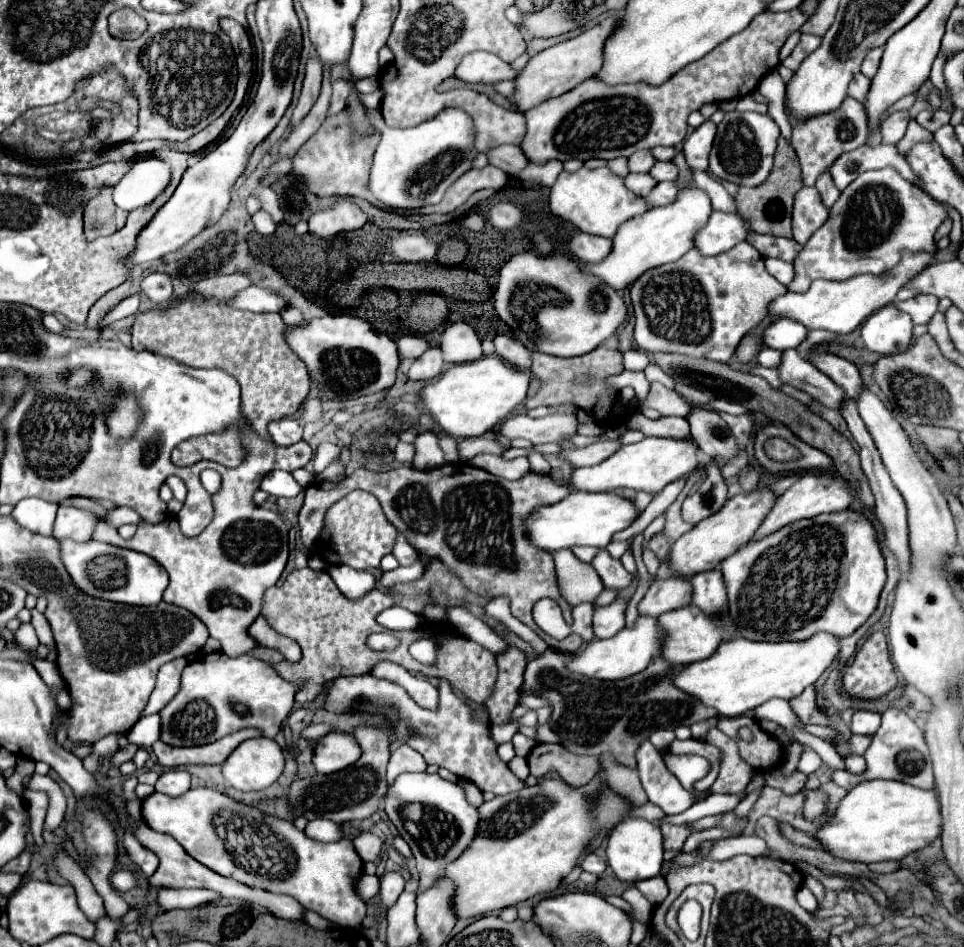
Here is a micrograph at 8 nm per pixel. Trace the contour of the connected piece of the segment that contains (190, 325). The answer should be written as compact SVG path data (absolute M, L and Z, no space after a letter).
M218 275L204 279L196 285L196 291L206 297L204 303L190 303L180 301L174 307L168 309L156 309L146 311L144 315L138 315L132 327L132 349L134 351L152 351L164 357L172 357L178 363L184 363L188 367L220 367L228 371L242 387L242 405L240 413L250 423L248 427L258 433L262 439L272 441L268 433L268 423L280 421L284 417L294 415L302 401L308 397L310 391L310 377L306 371L306 365L298 359L298 355L288 347L284 341L284 321L280 313L250 313L250 311L234 311L224 305L224 301L232 299L236 291L252 285L252 281L246 275Z

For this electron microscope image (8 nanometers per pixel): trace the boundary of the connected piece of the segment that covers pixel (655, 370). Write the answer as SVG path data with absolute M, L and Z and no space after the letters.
M650 363L648 367L646 367L646 379L648 381L660 381L660 383L664 383L666 387L674 387L674 383L672 383L672 377L670 375L666 375L660 367L656 367L654 363Z

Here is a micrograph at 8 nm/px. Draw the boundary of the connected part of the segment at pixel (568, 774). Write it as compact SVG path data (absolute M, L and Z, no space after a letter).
M538 743L526 759L534 777L542 777L550 769L556 769L564 783L572 787L582 787L594 777L594 757L572 755L560 745Z

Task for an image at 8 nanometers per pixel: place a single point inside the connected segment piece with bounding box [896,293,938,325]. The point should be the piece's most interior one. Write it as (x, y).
(921, 308)

